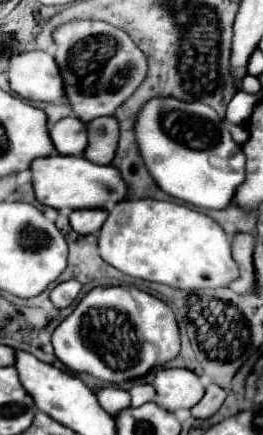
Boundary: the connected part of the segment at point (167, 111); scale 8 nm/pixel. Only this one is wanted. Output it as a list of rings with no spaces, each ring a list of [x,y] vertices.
[[[154,97],[142,105],[134,119],[134,139],[138,151],[154,183],[174,199],[202,209],[224,209],[232,203],[236,187],[244,181],[244,153],[238,143],[230,139],[230,131],[220,115],[198,101],[180,101],[174,97]]]

